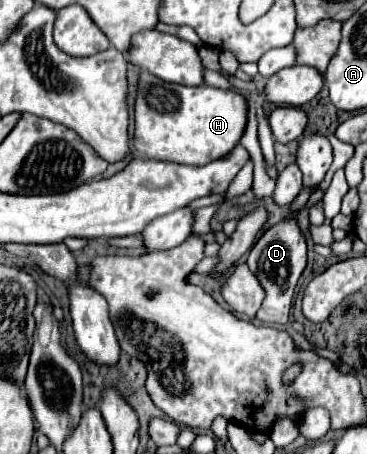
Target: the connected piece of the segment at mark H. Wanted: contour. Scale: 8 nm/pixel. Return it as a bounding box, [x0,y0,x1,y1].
[133,71,247,165]

